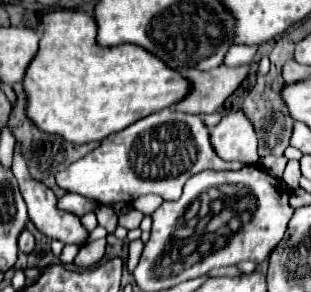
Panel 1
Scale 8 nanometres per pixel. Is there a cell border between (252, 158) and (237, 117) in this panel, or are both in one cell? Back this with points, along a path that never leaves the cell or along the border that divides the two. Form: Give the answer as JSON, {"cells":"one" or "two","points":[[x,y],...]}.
{"cells":"one","points":[[242,138]]}

